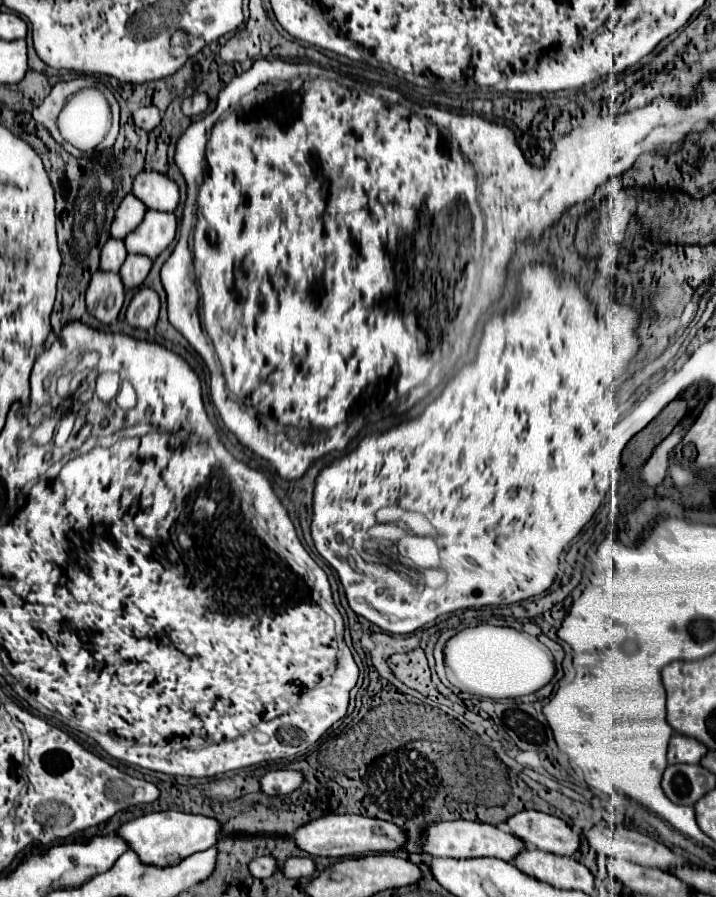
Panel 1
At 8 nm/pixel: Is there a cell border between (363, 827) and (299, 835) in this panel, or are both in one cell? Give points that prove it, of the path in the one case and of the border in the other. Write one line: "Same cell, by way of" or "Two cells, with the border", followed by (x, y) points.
Same cell, by way of (332, 837)

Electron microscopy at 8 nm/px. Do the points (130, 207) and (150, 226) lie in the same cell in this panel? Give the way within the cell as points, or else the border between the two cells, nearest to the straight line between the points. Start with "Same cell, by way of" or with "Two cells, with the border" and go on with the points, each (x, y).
Two cells, with the border (123, 240), (142, 222), (147, 210)

